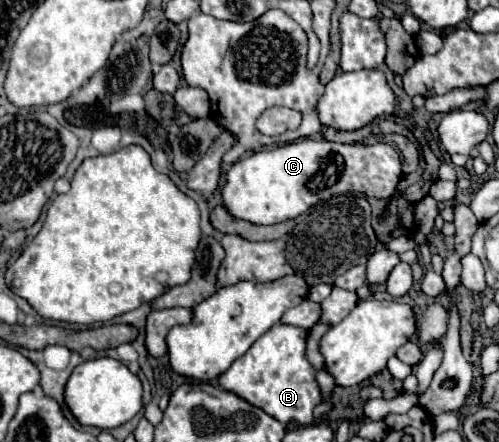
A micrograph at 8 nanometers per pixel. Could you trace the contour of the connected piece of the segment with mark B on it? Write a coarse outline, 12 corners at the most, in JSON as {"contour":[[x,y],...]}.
{"contour":[[275,324],[219,384],[281,424],[321,402],[305,328]]}

